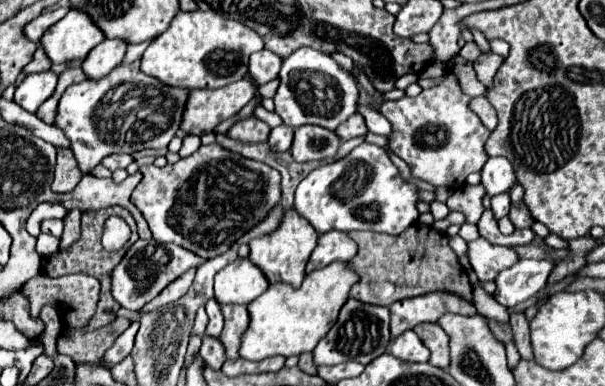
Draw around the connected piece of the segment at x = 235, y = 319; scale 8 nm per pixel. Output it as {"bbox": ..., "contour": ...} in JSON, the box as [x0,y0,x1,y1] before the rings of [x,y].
{"bbox":[219,305,249,361],"contour":[[[223,305],[221,313],[225,317],[225,327],[219,341],[225,345],[227,359],[235,361],[239,357],[239,337],[249,325],[249,313],[245,305]]]}

